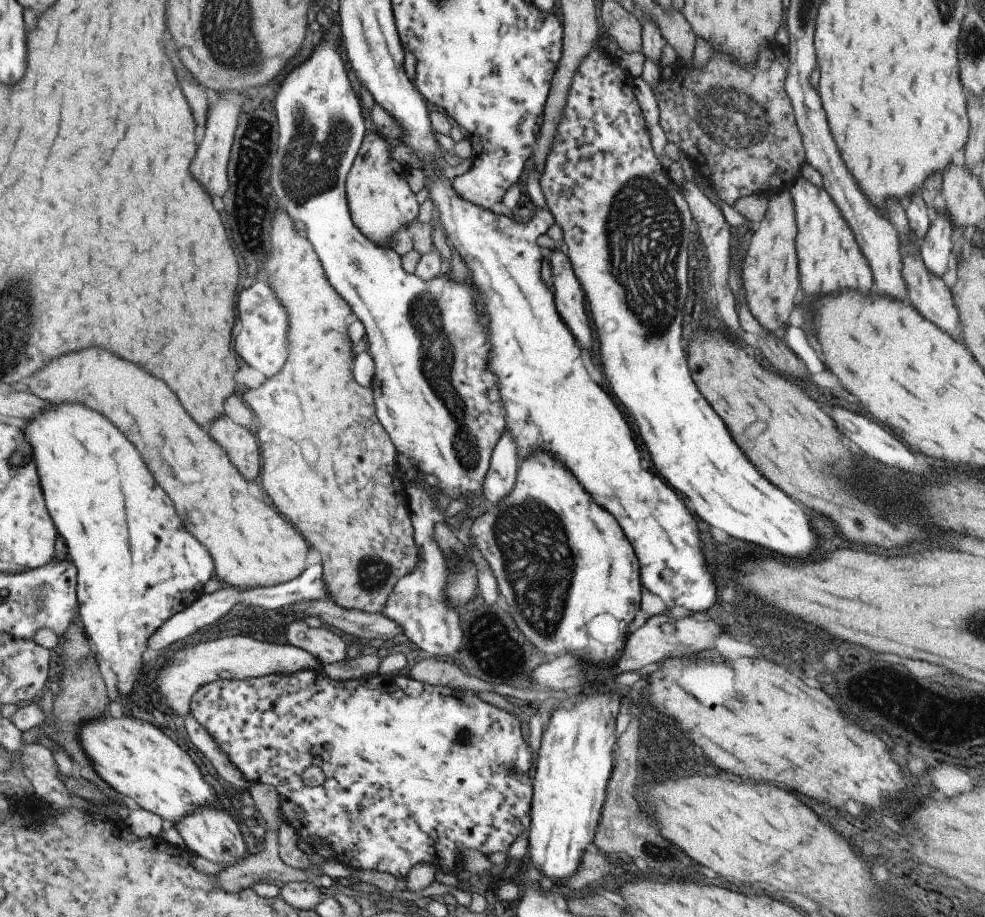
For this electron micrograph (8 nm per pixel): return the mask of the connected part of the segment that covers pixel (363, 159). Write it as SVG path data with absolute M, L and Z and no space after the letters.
M365 131L344 180L344 195L351 222L371 244L383 248L390 248L395 232L415 219L418 209L415 194L406 181L409 169L390 158L394 144L376 131Z

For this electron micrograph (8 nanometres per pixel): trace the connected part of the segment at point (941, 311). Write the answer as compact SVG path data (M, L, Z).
M905 254L903 264L903 280L909 304L917 312L921 312L923 318L947 332L951 338L959 338L961 326L957 322L957 310L953 306L951 292L947 290L947 286L935 276L927 274L919 258Z

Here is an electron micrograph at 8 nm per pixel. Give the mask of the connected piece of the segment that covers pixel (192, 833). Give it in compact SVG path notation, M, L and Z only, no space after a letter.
M197 808L195 812L187 814L172 827L181 836L187 848L197 856L203 856L205 860L221 864L226 868L237 860L241 861L247 852L239 828L235 825L235 818L233 813L228 814L223 808Z

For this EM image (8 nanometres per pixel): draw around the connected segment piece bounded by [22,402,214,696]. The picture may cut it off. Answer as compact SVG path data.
M69 402L47 404L47 410L24 421L23 436L31 444L45 508L77 570L77 612L87 640L93 644L97 662L107 662L111 668L117 694L129 696L141 676L149 636L203 593L203 584L213 578L212 558L185 530L173 503L149 476L137 450L105 418L77 404L67 406Z

